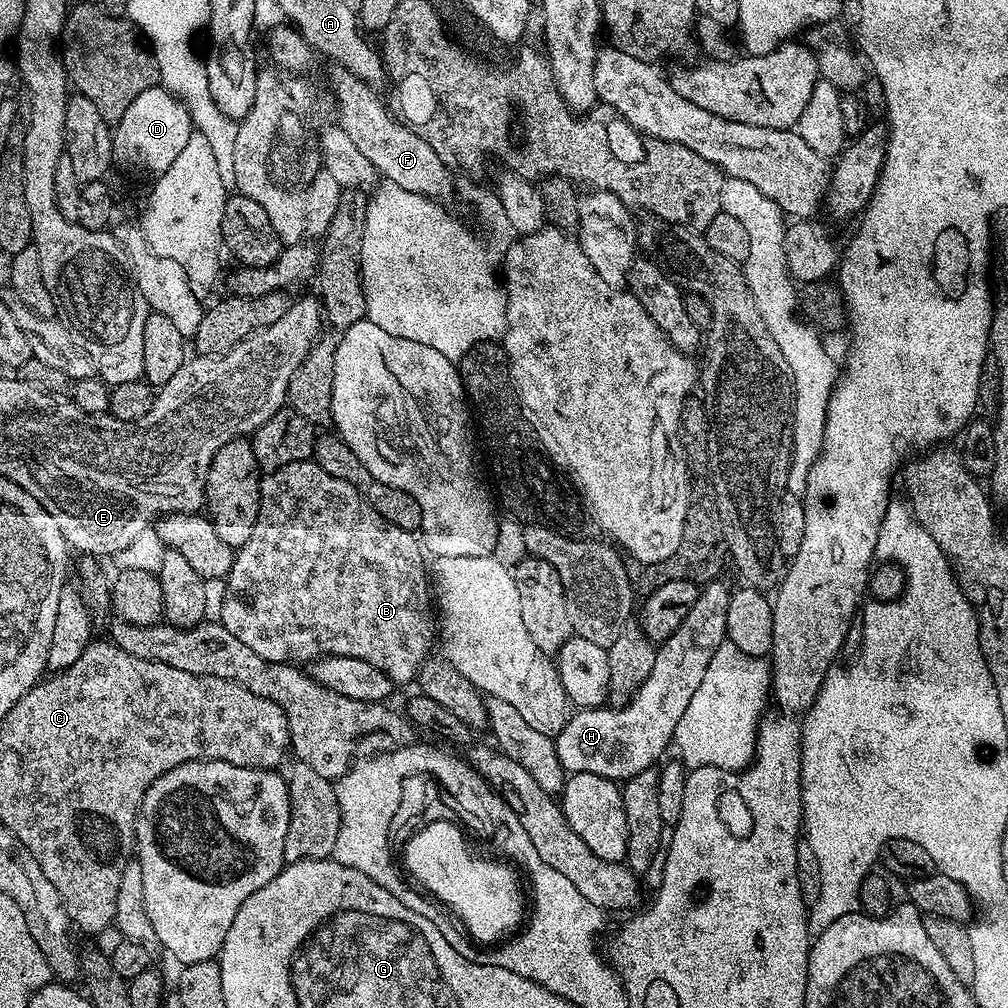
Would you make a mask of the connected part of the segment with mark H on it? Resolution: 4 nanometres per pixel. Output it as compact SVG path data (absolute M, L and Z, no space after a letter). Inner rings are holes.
M713 582L700 588L700 596L690 608L690 614L686 614L682 624L657 647L650 678L646 678L644 685L624 707L581 708L569 715L566 726L554 738L558 762L562 762L565 773L598 774L607 780L623 782L634 778L634 774L642 774L642 770L653 767L661 759L659 756L670 748L678 721L682 719L686 706L690 706L690 698L694 698L694 690L698 690L698 685L706 674L706 666L710 666L710 658L714 658L718 646L726 643L726 606L730 588L720 583Z

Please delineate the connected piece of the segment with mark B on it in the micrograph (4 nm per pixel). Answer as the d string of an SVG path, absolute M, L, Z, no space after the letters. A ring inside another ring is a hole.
M310 459L310 460L299 460L299 461L298 461L298 462L290 462L290 463L289 463L289 464L287 464L287 465L286 465L286 466L282 466L282 467L281 467L281 468L279 468L279 470L277 470L277 472L269 472L269 473L267 473L267 475L265 475L265 476L264 476L264 477L263 477L263 479L261 479L261 482L260 482L260 513L259 513L259 514L258 514L258 518L257 518L257 519L256 519L256 525L255 525L255 526L254 526L254 534L253 534L253 535L252 535L252 536L251 536L251 537L250 537L250 538L246 538L246 542L245 542L245 543L244 543L244 544L243 544L243 545L242 545L242 546L241 546L241 547L240 547L240 549L238 549L238 551L237 551L237 552L236 552L236 553L235 553L235 560L234 560L234 562L233 562L233 566L232 566L232 569L230 569L230 571L229 571L229 572L228 572L228 575L227 575L227 577L226 577L226 583L227 583L227 588L226 588L226 590L225 590L225 602L224 602L224 603L223 603L223 605L222 605L222 616L221 616L221 620L220 620L220 623L222 623L222 624L224 624L224 626L225 626L225 628L226 628L226 630L230 630L230 633L231 633L231 634L234 634L234 636L235 636L235 638L238 638L238 639L239 639L239 641L241 641L241 642L242 642L242 643L243 643L243 645L247 645L247 646L250 646L250 649L252 649L252 650L254 650L254 652L255 652L255 653L257 653L257 654L260 654L260 655L261 655L261 656L262 656L262 658L266 658L266 659L267 659L267 660L269 660L269 661L270 661L270 662L278 662L278 663L279 663L279 664L286 664L286 663L289 663L289 662L301 662L301 661L300 661L300 660L305 660L305 662L311 662L311 661L313 661L313 660L319 660L319 659L320 659L320 657L321 657L321 656L349 656L349 657L350 657L350 658L362 658L362 662L370 662L370 666L378 666L378 670L382 670L382 674L386 674L386 675L387 675L387 676L389 676L389 678L391 678L391 680L392 680L392 683L393 683L393 685L396 685L396 686L400 686L400 684L408 684L408 683L410 683L410 682L411 682L411 680L412 680L412 683L413 683L413 681L415 681L415 680L416 680L416 679L417 679L417 677L419 677L419 675L420 675L420 667L422 667L422 666L423 666L423 664L424 664L424 662L425 662L425 660L427 660L427 659L428 659L428 657L429 657L429 655L430 655L430 653L431 653L431 652L432 652L432 651L433 651L433 648L434 648L434 641L435 641L435 640L436 640L436 639L437 639L437 636L438 636L438 629L437 629L437 617L436 617L436 616L435 616L435 615L434 615L434 597L433 597L433 593L432 593L432 592L431 592L431 591L430 591L430 572L429 572L429 569L428 569L428 568L427 568L427 567L426 567L426 560L425 560L425 564L424 564L424 556L425 556L425 557L426 557L426 552L425 552L425 549L424 549L424 548L423 548L423 547L422 547L422 544L421 544L421 541L420 541L420 540L419 540L419 539L418 539L418 536L417 536L417 533L414 533L414 532L407 532L407 531L406 531L406 530L402 530L402 529L401 529L401 528L399 528L399 527L398 527L398 526L394 526L394 525L393 525L393 524L391 524L391 523L390 523L390 522L386 522L386 518L382 518L382 514L378 514L378 513L377 513L377 512L375 512L375 510L374 510L374 509L372 509L372 507L371 507L371 506L369 506L369 505L368 505L368 504L367 504L367 502L365 502L365 500L364 500L364 499L363 499L363 498L362 498L362 494L361 494L361 493L360 493L360 492L359 492L359 491L358 491L358 490L354 490L354 486L350 486L350 482L342 482L342 478L334 478L334 474L326 474L326 470L322 470L322 466L318 466L318 465L317 465L317 464L316 464L316 462L315 462L315 460L313 460L313 459Z

